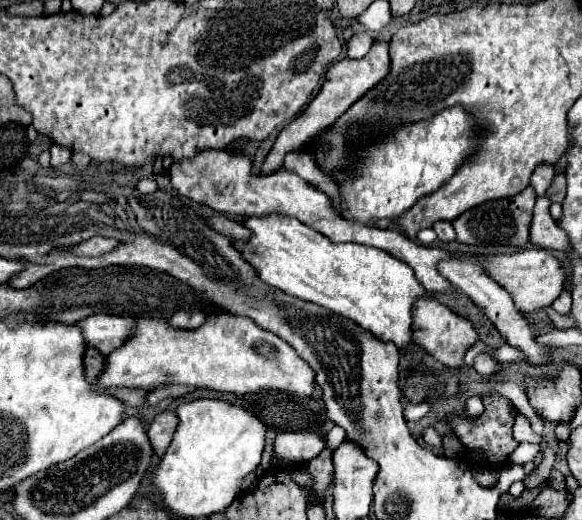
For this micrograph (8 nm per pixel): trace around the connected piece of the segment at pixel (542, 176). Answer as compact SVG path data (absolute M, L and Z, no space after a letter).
M539 164L539 166L535 168L535 172L533 172L533 176L531 176L531 186L535 188L537 196L543 196L543 194L545 194L545 190L549 188L553 176L555 176L555 170L553 170L551 164Z

